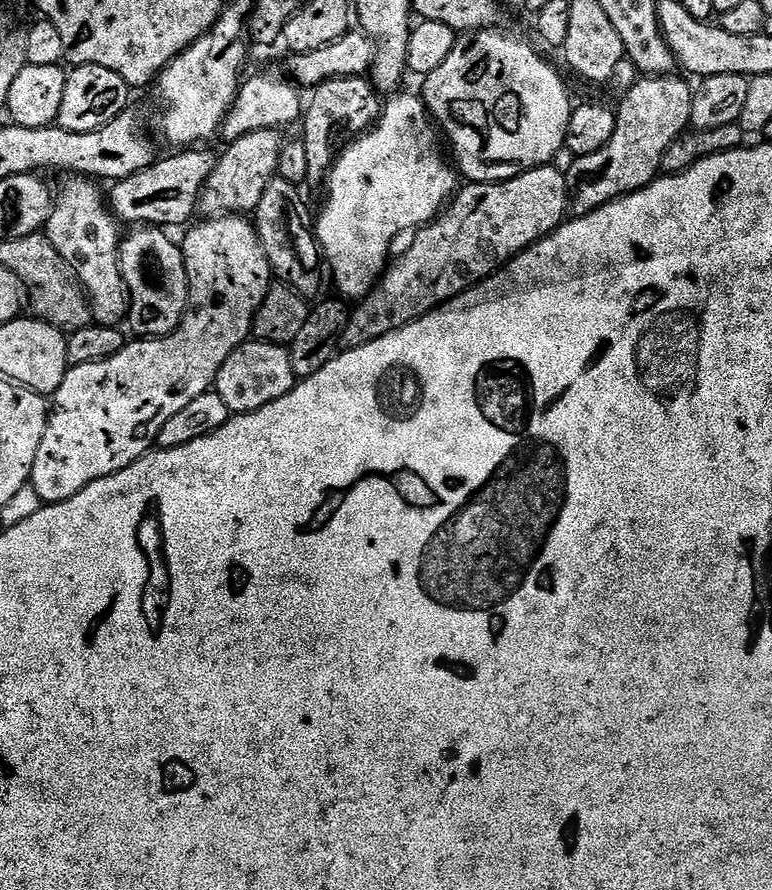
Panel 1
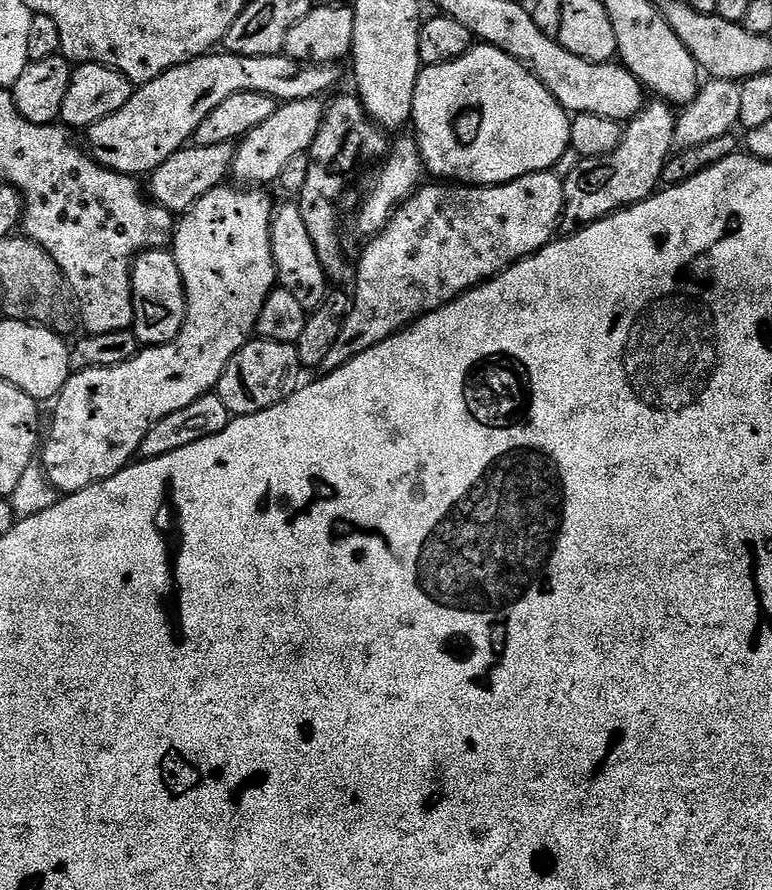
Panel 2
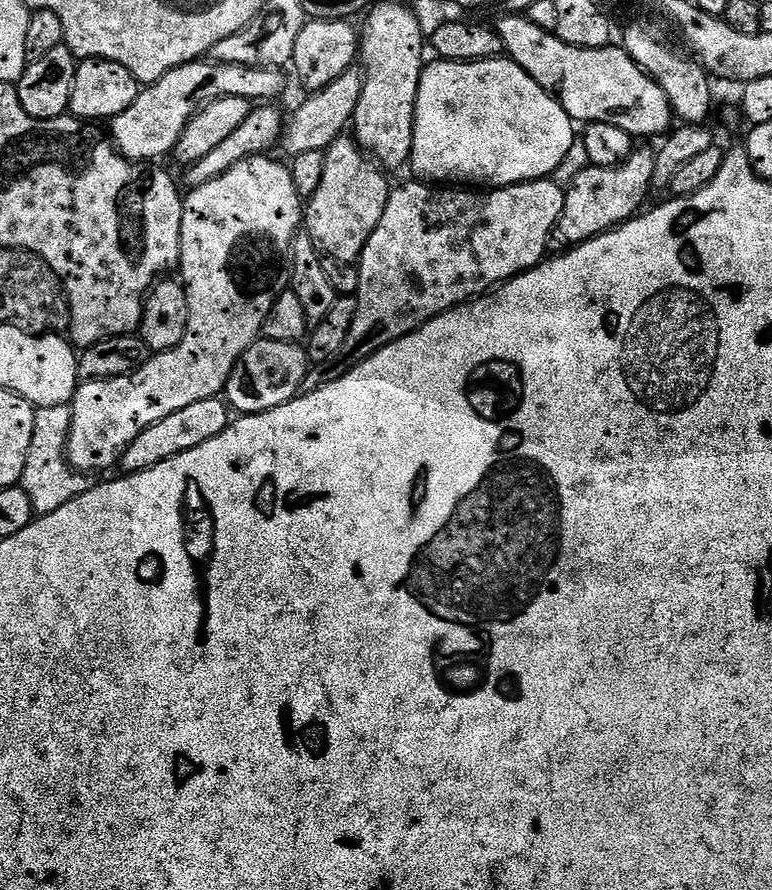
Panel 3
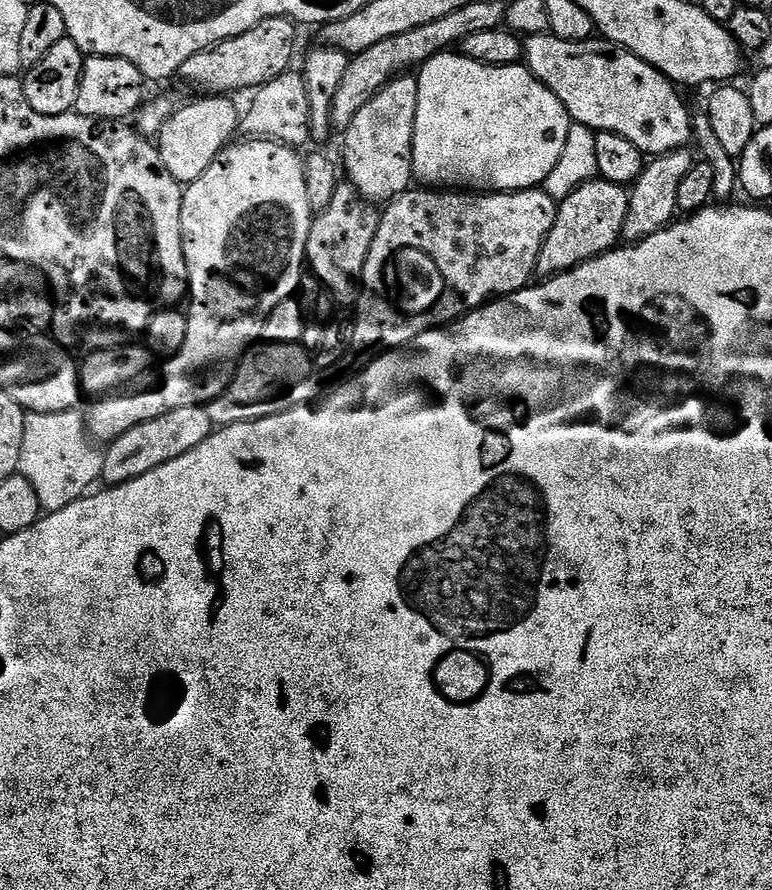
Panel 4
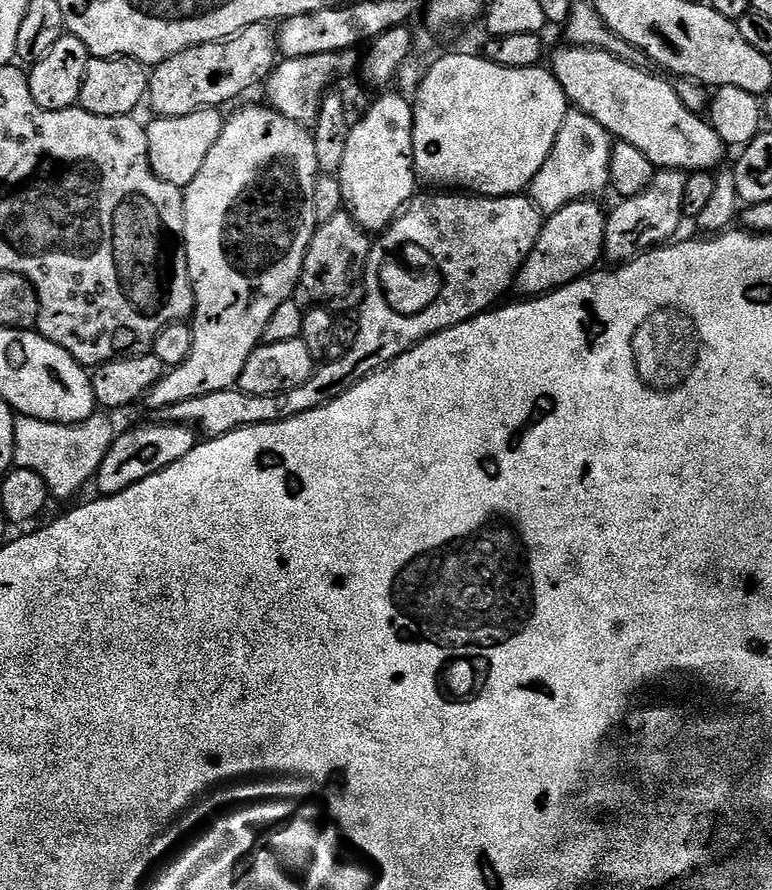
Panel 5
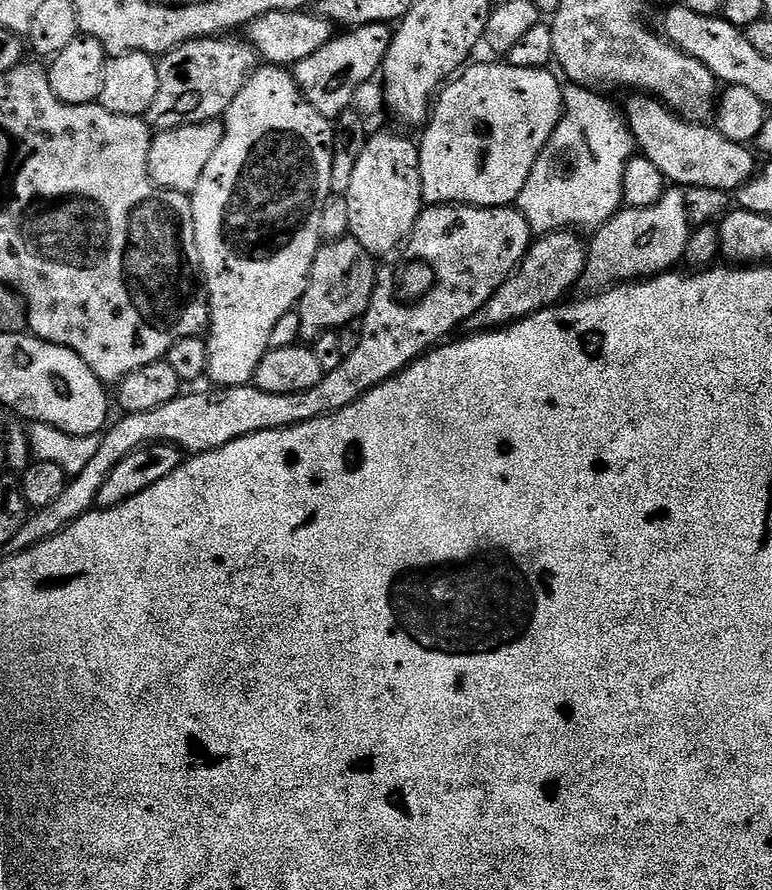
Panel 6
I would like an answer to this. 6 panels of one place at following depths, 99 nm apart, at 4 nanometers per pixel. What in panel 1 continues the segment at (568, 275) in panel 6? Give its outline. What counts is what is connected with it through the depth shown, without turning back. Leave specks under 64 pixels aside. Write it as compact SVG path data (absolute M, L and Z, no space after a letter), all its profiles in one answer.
M680 74L644 76L625 94L624 101L616 108L616 125L610 142L606 142L606 146L602 146L602 150L598 150L598 154L575 157L566 174L568 177L568 206L573 217L597 212L601 206L617 200L620 196L628 196L632 192L642 190L661 175L660 163L662 154L666 154L666 146L670 146L670 142L674 142L674 138L689 131L692 123L694 88L691 83L688 85L687 82L689 83Z

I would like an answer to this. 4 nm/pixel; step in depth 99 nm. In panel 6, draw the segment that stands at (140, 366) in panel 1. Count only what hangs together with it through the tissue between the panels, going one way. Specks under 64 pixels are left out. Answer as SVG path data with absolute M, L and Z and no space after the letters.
M260 66L245 80L244 85L230 102L227 112L222 117L224 137L214 150L210 162L206 162L206 170L202 170L202 178L198 178L198 186L190 194L192 201L192 217L194 218L194 234L196 235L196 249L200 255L200 272L203 287L206 289L208 301L208 327L206 339L208 342L208 370L207 379L213 380L213 385L221 388L237 388L243 384L252 384L256 378L258 362L269 350L270 330L274 330L274 322L282 318L282 314L293 311L299 305L302 294L308 285L308 275L314 266L316 251L321 246L322 237L322 206L329 196L333 195L332 179L332 151L336 141L336 129L333 121L324 116L314 106L310 106L304 99L300 88L296 84L296 77L284 66Z

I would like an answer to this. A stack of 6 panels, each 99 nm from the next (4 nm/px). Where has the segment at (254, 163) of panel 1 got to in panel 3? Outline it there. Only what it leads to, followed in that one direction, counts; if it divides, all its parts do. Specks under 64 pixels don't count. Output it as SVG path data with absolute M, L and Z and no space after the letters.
M359 71L344 72L338 78L334 78L334 82L330 82L330 86L326 86L321 92L311 93L307 97L305 104L300 104L292 112L292 117L287 117L282 133L282 148L288 151L289 157L298 154L306 154L307 152L324 152L329 146L339 138L340 135L351 125L352 115L356 112L358 106L358 98L362 94L362 86L364 85L364 77Z

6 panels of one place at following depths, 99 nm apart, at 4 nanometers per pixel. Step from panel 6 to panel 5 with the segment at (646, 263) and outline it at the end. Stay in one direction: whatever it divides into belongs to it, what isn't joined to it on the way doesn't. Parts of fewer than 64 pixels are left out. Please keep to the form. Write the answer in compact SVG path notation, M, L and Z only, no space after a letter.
M677 168L657 171L647 190L637 196L621 199L620 205L607 213L604 255L609 261L612 259L613 265L626 264L635 256L669 243L677 235L675 232L679 230L680 223L686 220L682 198L686 198L688 178L689 173L679 172Z

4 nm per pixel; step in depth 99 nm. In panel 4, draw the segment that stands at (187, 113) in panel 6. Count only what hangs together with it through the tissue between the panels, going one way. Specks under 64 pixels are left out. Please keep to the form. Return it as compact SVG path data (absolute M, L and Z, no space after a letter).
M286 16L266 18L258 22L258 26L246 30L246 34L223 40L213 48L194 54L194 58L186 58L178 73L179 79L184 79L192 88L201 88L204 94L236 94L232 92L261 88L293 67L296 31L297 25Z

